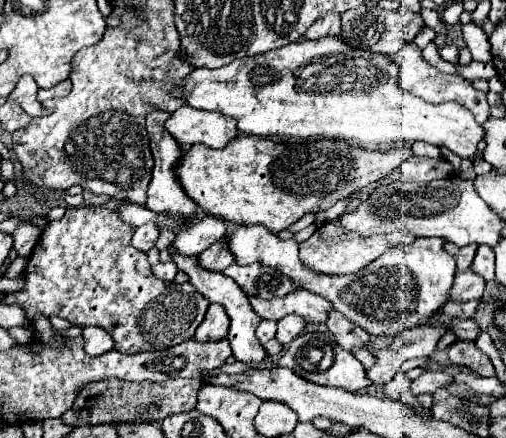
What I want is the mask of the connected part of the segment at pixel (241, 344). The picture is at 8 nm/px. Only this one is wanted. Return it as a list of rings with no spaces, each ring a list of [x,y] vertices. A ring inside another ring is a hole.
[[[171,250],[173,258],[175,258],[175,264],[179,270],[183,270],[187,276],[189,276],[189,282],[197,288],[197,292],[201,292],[209,302],[213,304],[221,304],[227,312],[227,316],[231,318],[231,328],[229,328],[229,344],[233,348],[233,356],[239,360],[239,362],[259,362],[263,360],[267,354],[265,354],[265,348],[259,344],[257,336],[255,336],[255,330],[261,322],[261,318],[253,312],[247,296],[241,292],[241,288],[237,288],[235,280],[225,276],[225,274],[219,274],[219,272],[209,272],[209,270],[203,270],[199,264],[197,264],[197,258],[193,260],[185,260],[185,256],[175,256],[175,252]]]

